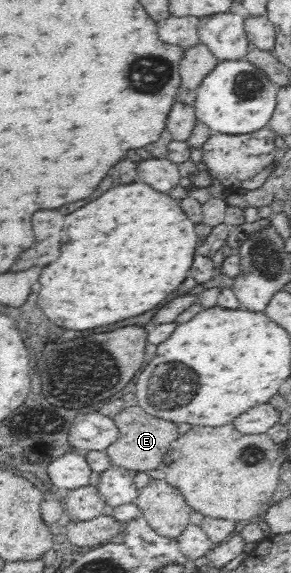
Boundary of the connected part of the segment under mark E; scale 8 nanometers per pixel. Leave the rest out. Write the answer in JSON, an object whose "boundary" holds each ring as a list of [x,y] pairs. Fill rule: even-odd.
{"boundary":[[[135,403],[128,404],[113,417],[118,426],[119,437],[105,452],[114,467],[134,470],[137,472],[159,469],[167,454],[170,444],[180,436],[178,424],[150,415]]]}

